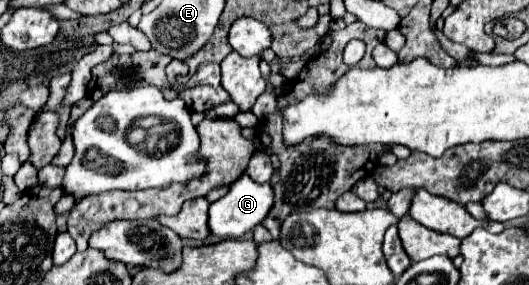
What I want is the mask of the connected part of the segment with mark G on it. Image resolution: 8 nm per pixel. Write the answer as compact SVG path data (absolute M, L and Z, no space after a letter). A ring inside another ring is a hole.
M242 174L230 186L230 190L224 198L220 198L218 202L212 202L210 220L208 220L210 230L214 236L220 236L220 238L240 238L268 216L272 202L274 202L274 194L272 194L270 184L256 184L248 174Z

